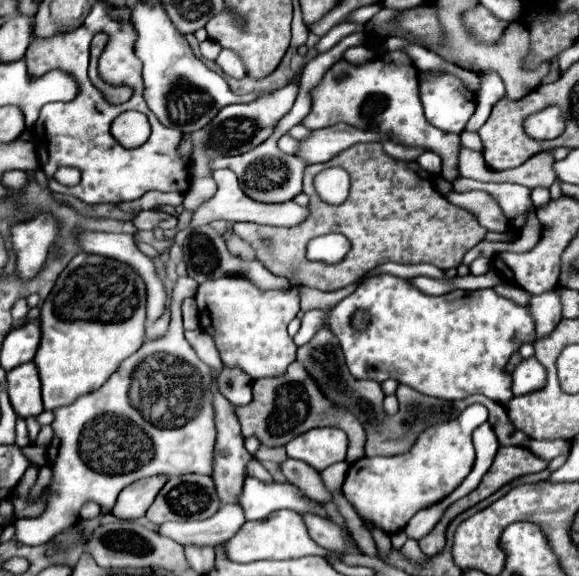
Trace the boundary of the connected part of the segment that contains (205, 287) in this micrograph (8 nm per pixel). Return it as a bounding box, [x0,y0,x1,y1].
[195,276,299,378]

